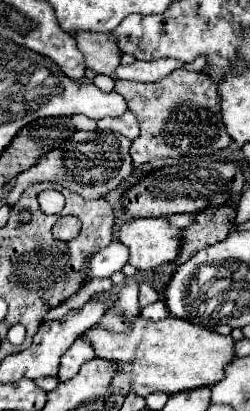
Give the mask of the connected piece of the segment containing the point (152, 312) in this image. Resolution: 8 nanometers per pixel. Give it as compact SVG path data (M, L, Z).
M157 300L155 304L145 306L145 308L141 310L141 314L147 316L147 318L157 320L157 318L165 318L165 316L169 316L169 308L167 308L167 304L165 304L163 300Z

